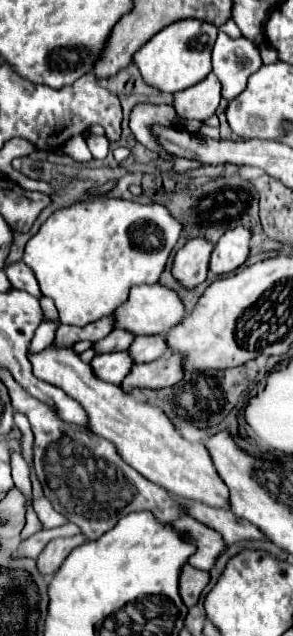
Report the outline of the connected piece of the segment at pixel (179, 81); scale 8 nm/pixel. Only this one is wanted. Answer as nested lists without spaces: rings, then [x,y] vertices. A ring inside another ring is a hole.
[[[198,19],[176,21],[164,27],[160,33],[156,33],[146,45],[142,45],[134,55],[134,63],[138,65],[148,85],[158,87],[164,93],[184,91],[200,83],[200,79],[204,79],[212,71],[210,53],[212,53],[216,35],[218,35],[218,29],[210,23],[204,23]]]

